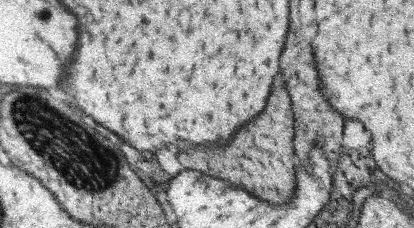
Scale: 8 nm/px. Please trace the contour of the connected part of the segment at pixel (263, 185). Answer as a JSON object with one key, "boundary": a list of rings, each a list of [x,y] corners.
{"boundary":[[[274,86],[264,110],[246,126],[242,126],[226,146],[204,148],[202,156],[200,148],[192,148],[190,156],[184,156],[184,169],[194,166],[200,170],[206,164],[206,172],[210,172],[212,176],[235,184],[239,189],[250,192],[257,200],[265,200],[272,205],[283,204],[292,198],[297,161],[293,151],[293,112],[290,100],[282,86]]]}

